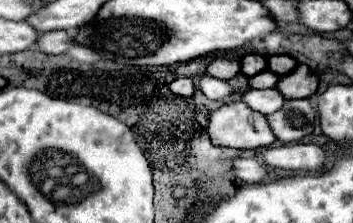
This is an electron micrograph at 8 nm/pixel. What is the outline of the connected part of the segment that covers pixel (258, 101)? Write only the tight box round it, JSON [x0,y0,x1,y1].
[241,88,285,114]

